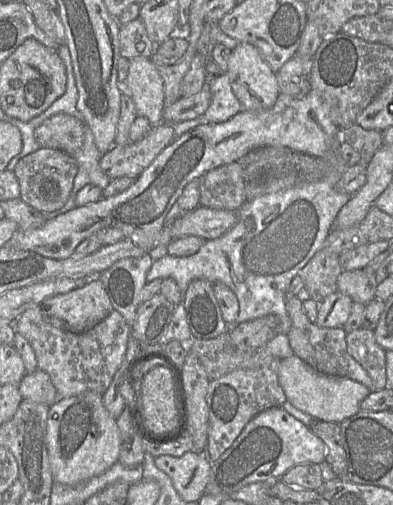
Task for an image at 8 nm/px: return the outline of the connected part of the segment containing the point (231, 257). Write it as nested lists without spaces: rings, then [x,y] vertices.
[[[340,130],[332,147],[322,157],[326,162],[326,175],[322,179],[300,183],[282,191],[248,200],[237,211],[236,224],[221,237],[207,240],[195,254],[188,257],[166,254],[154,260],[146,276],[147,283],[157,278],[172,278],[176,281],[180,291],[185,294],[189,284],[195,279],[206,279],[213,284],[222,282],[234,292],[238,299],[239,313],[236,324],[274,314],[280,322],[279,333],[287,334],[290,328],[290,318],[286,309],[285,296],[290,292],[291,281],[313,255],[323,248],[337,214],[351,198],[351,195],[340,192],[336,188],[344,170],[348,167],[340,154],[341,143],[343,141]]]

